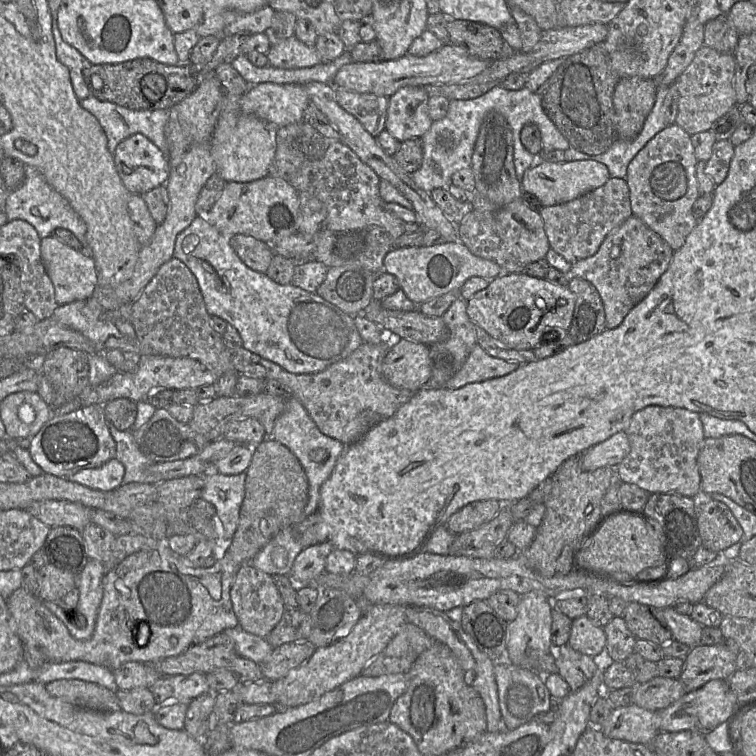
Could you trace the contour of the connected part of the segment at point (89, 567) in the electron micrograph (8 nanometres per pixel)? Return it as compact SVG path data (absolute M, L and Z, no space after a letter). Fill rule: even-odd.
M88 559L78 575L79 600L72 611L64 611L54 602L44 605L66 626L70 635L79 641L91 638L103 597L102 578L106 573L102 561Z

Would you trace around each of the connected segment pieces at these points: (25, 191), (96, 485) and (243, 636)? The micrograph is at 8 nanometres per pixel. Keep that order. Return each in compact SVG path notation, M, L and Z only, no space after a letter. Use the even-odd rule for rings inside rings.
M25 165L25 180L15 190L7 190L7 199L4 212L8 222L13 220L24 220L34 227L40 239L52 236L58 228L71 231L82 246L87 244L87 226L84 220L75 212L68 201L52 188L42 174L35 168Z
M112 458L97 468L81 469L68 479L87 488L114 491L123 485L124 466Z
M239 625L225 629L223 633L233 640L238 656L248 658L259 665L274 649L265 638L245 632Z

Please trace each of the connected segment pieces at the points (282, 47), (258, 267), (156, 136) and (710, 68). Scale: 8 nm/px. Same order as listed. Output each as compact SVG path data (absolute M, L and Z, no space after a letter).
M295 35L271 45L266 55L269 65L280 69L307 68L321 62L315 47L305 45Z
M235 234L228 238L239 259L251 270L265 273L273 259L273 252L267 244L245 234Z
M93 96L79 102L100 123L107 137L108 150L112 154L122 140L140 133L151 140L167 157L164 127L169 119L169 110L132 110Z
M703 45L695 54L690 65L676 79L679 101L675 124L690 136L708 131L716 120L737 105L733 87L735 57Z

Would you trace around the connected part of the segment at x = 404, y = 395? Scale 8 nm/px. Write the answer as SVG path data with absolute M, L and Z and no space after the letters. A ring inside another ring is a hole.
M388 333L385 335L380 343L363 342L346 358L312 374L292 374L243 347L229 347L229 357L238 374L257 379L274 379L285 385L291 396L306 409L318 429L346 446L356 443L372 427L390 418L414 394L390 385L382 375L382 361L389 350L390 337Z

